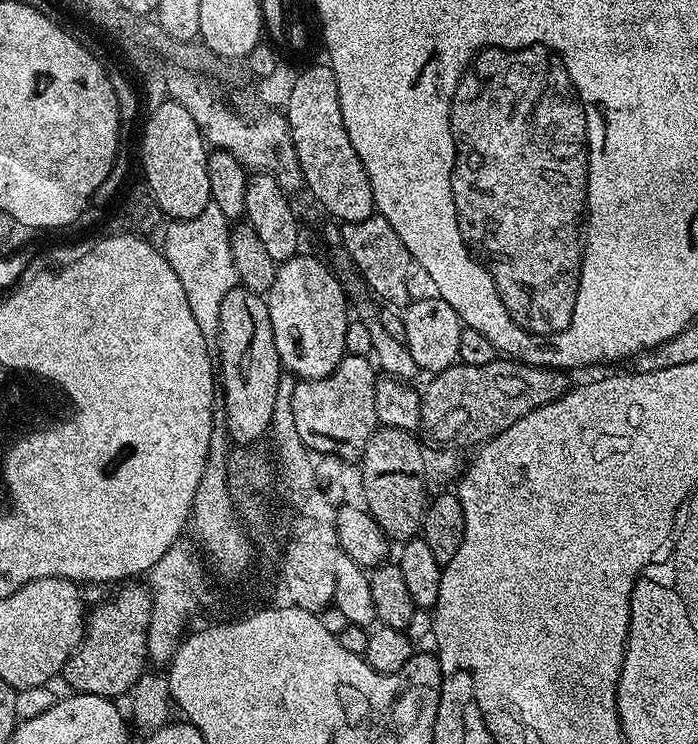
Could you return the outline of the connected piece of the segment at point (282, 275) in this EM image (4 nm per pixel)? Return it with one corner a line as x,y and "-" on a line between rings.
304,255
291,256
277,267
276,281
266,293
266,299
270,310
270,326
274,330
274,346
280,355
281,365
300,380
317,380
329,376
346,355
344,347
350,319
350,301
341,277
336,277
337,273
331,267
328,269
322,261

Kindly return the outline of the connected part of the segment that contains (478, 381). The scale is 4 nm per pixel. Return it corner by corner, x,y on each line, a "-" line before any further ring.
498,358
486,366
459,362
435,373
420,392
424,404
424,436
432,443
478,440
500,428
514,426
518,418
568,393
569,373
559,368
533,368
511,358

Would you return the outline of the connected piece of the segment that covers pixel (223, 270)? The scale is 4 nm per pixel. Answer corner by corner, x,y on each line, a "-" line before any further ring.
209,202
206,210
189,220
173,220
163,229
164,245
162,251
170,270
178,274
182,290
186,290
186,302
190,302
190,311
202,338
212,346
220,339
220,315
222,301
226,294
238,286
238,277
234,270
234,257
230,255
230,221
218,206

